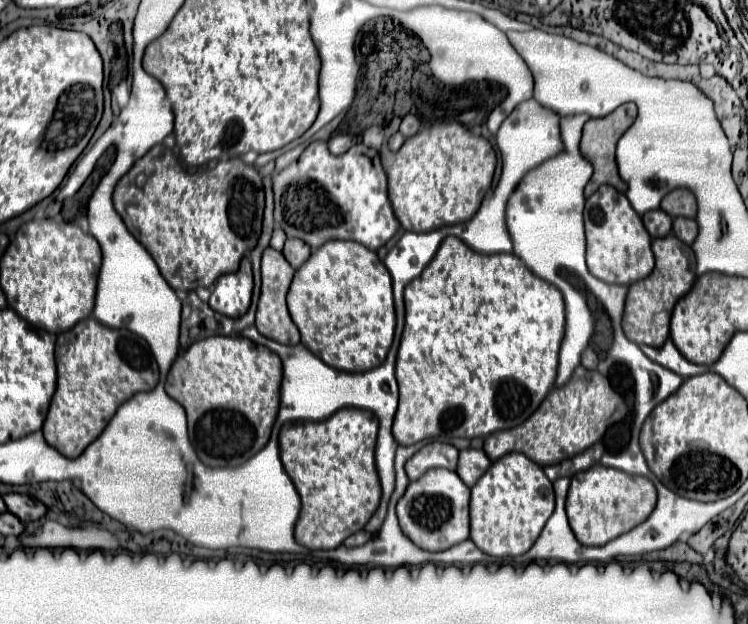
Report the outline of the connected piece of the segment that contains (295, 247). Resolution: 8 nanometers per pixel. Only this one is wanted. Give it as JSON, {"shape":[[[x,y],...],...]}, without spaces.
{"shape":[[[287,238],[283,254],[285,254],[287,262],[297,270],[311,256],[311,248],[303,240],[299,240],[299,238]]]}

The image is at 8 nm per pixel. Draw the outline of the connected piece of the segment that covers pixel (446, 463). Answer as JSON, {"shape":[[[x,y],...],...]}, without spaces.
{"shape":[[[431,442],[425,448],[421,448],[405,464],[405,470],[407,470],[409,480],[417,480],[431,468],[455,470],[457,468],[457,458],[459,458],[459,450],[455,446],[451,446],[447,442]]]}

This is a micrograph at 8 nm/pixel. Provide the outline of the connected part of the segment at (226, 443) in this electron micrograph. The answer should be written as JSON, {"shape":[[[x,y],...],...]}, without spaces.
{"shape":[[[243,336],[199,340],[173,362],[165,392],[185,408],[189,440],[205,466],[241,466],[267,444],[279,412],[281,376],[281,358]]]}

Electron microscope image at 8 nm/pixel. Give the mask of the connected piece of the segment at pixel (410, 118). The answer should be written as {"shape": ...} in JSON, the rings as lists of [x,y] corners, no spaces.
{"shape":[[[407,114],[407,116],[403,118],[403,122],[401,122],[399,132],[401,132],[405,138],[409,138],[409,136],[417,134],[417,132],[419,132],[419,128],[421,128],[421,122],[419,122],[413,114]]]}

